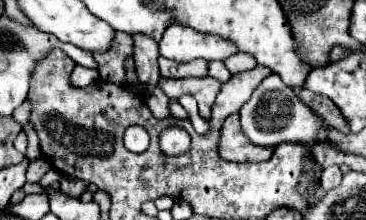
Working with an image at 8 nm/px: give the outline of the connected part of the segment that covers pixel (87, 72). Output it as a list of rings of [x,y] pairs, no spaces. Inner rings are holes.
[[[77,64],[73,74],[71,74],[71,84],[83,88],[83,86],[89,86],[93,82],[95,82],[95,68],[85,68],[85,66]]]

